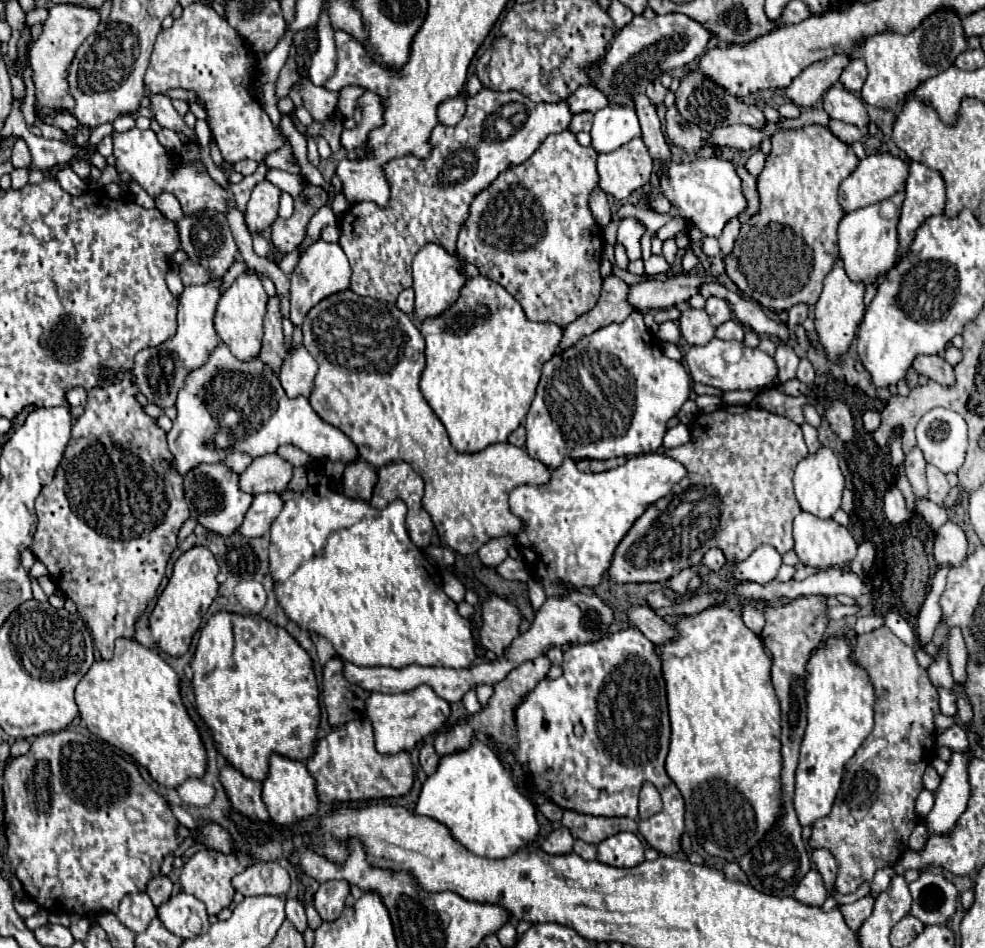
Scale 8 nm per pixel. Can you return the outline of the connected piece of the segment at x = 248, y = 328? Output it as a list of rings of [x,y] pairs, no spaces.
[[[250,269],[250,271],[252,273],[244,271],[240,277],[236,277],[236,281],[222,293],[222,297],[218,301],[218,309],[216,309],[216,319],[214,319],[218,337],[230,347],[230,351],[234,351],[234,355],[238,359],[256,357],[260,351],[262,333],[264,333],[262,321],[264,321],[264,313],[266,313],[268,295],[262,287],[260,273],[256,273],[254,269]]]

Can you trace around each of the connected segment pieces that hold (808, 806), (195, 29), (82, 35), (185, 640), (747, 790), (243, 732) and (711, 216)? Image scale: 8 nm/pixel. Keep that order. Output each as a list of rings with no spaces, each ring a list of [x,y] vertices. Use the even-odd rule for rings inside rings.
[[[828,639],[824,649],[816,649],[810,655],[810,661],[806,665],[808,669],[808,725],[806,725],[806,735],[800,747],[800,763],[796,769],[796,795],[794,795],[794,809],[798,815],[800,825],[812,825],[816,819],[822,819],[830,813],[834,797],[840,789],[840,779],[846,761],[856,753],[856,749],[862,745],[862,741],[868,737],[874,725],[874,691],[870,685],[868,675],[850,659],[852,649],[850,645],[840,639]]]
[[[196,1],[184,9],[182,17],[178,17],[170,29],[162,29],[158,33],[144,85],[150,93],[164,93],[176,87],[194,91],[204,103],[208,125],[224,161],[262,161],[268,153],[278,151],[286,139],[274,129],[258,97],[254,95],[254,85],[258,79],[256,65],[256,53],[226,23],[226,19]]]
[[[52,5],[50,15],[44,23],[42,35],[32,43],[32,69],[34,69],[34,85],[36,85],[36,105],[42,107],[38,115],[56,113],[56,109],[70,109],[74,99],[70,99],[66,91],[66,67],[74,57],[74,51],[84,43],[84,39],[96,31],[100,23],[100,13],[90,7],[80,5]]]
[[[192,547],[190,551],[182,553],[174,565],[174,573],[158,597],[158,603],[150,615],[150,631],[158,647],[174,657],[180,657],[188,651],[194,633],[198,631],[204,613],[208,611],[210,603],[218,595],[218,563],[210,549],[206,547]]]
[[[712,607],[706,609],[698,615],[688,615],[678,621],[674,621],[674,629],[678,633],[676,639],[670,639],[662,645],[656,645],[656,655],[662,661],[662,675],[666,681],[666,703],[668,703],[668,713],[670,713],[670,751],[666,757],[666,773],[674,781],[674,785],[680,789],[684,803],[686,803],[686,831],[706,849],[706,853],[728,859],[728,861],[738,861],[762,835],[774,825],[774,819],[778,817],[778,791],[780,791],[780,769],[782,769],[782,755],[780,755],[780,705],[774,695],[772,687],[772,677],[770,677],[770,667],[772,667],[772,657],[766,651],[766,645],[760,635],[750,631],[740,613],[730,609],[730,607]]]
[[[220,611],[212,615],[200,631],[200,641],[192,659],[196,707],[204,723],[210,727],[218,751],[232,767],[250,779],[264,781],[268,777],[268,761],[272,753],[294,761],[306,761],[314,755],[316,733],[320,723],[320,691],[312,669],[312,659],[300,643],[284,629],[260,615],[237,615]]]
[[[698,157],[692,163],[668,161],[662,167],[664,173],[660,177],[660,189],[666,189],[666,197],[678,209],[678,215],[692,221],[704,235],[720,237],[724,225],[748,207],[742,191],[742,179],[736,165],[730,161],[718,157]]]

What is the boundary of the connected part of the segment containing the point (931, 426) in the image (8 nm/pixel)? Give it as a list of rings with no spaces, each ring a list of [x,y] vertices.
[[[936,407],[930,409],[916,425],[916,439],[918,439],[918,447],[924,453],[926,463],[936,465],[942,473],[956,473],[966,457],[966,449],[968,449],[968,439],[966,439],[966,421],[962,419],[962,415],[944,409],[944,407]]]

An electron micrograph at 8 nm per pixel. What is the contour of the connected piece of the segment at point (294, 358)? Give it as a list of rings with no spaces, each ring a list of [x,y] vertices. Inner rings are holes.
[[[304,345],[288,351],[288,355],[280,367],[280,383],[286,391],[286,395],[310,397],[314,375],[316,375],[316,363]]]

